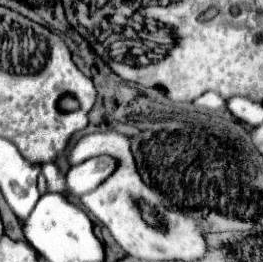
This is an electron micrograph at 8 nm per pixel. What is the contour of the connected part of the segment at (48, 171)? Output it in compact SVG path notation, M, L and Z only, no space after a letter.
M53 162L42 164L41 173L48 181L48 191L64 193L64 173L60 173L60 169Z

